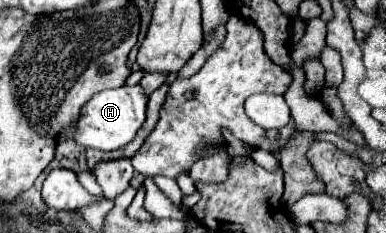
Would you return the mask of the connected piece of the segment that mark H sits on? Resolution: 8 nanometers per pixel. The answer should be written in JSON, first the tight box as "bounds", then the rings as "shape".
{"bounds":[73,86,147,152],"shape":[[[121,86],[113,90],[103,90],[95,94],[81,108],[73,138],[83,148],[95,148],[103,152],[123,148],[135,138],[137,130],[145,122],[145,108],[147,108],[147,98],[143,96],[143,90],[139,86]]]}

